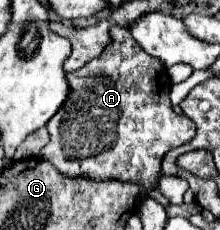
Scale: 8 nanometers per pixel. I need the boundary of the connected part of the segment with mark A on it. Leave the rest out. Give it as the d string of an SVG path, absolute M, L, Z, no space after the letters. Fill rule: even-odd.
M112 26L108 48L104 48L100 56L86 62L82 68L68 72L66 78L70 84L70 94L60 110L46 124L50 132L50 142L42 148L42 152L60 152L60 172L64 172L66 176L84 174L96 178L122 178L140 182L148 188L150 198L158 200L162 206L168 206L168 200L164 200L164 196L160 196L158 192L160 162L168 150L192 140L192 136L196 134L196 126L190 118L174 114L168 98L170 78L164 64L138 48L136 40L128 36L126 28Z

